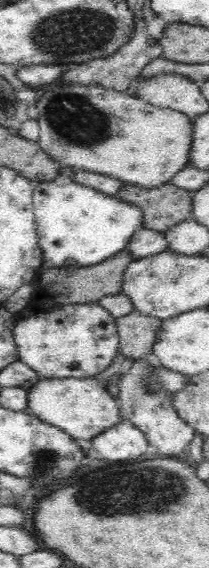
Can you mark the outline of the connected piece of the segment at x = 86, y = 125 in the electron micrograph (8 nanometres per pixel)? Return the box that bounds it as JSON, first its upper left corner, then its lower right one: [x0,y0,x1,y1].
[37,84,193,188]

